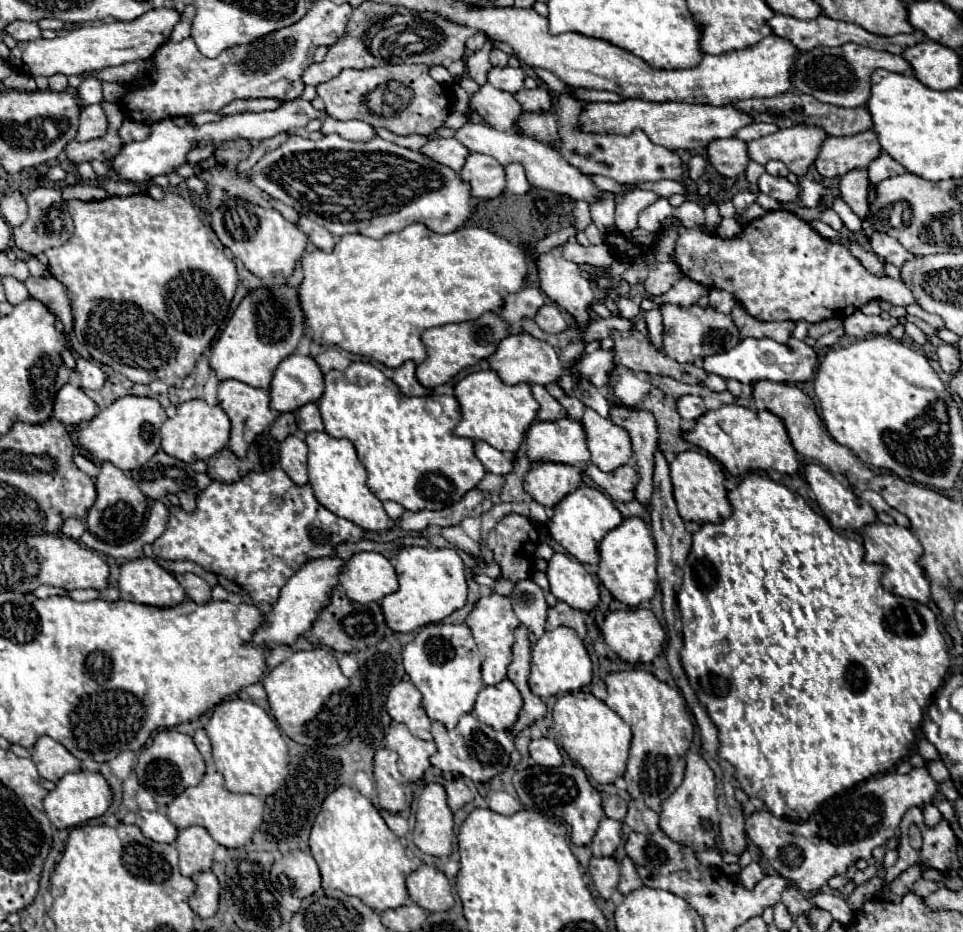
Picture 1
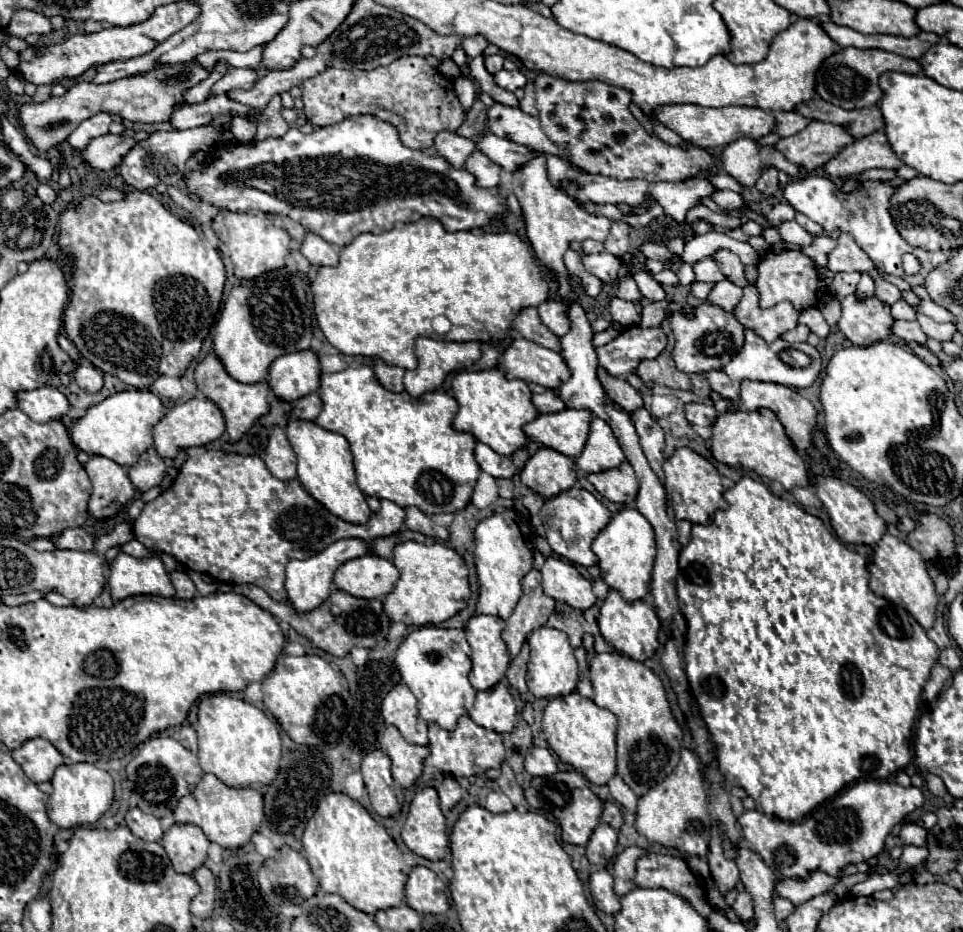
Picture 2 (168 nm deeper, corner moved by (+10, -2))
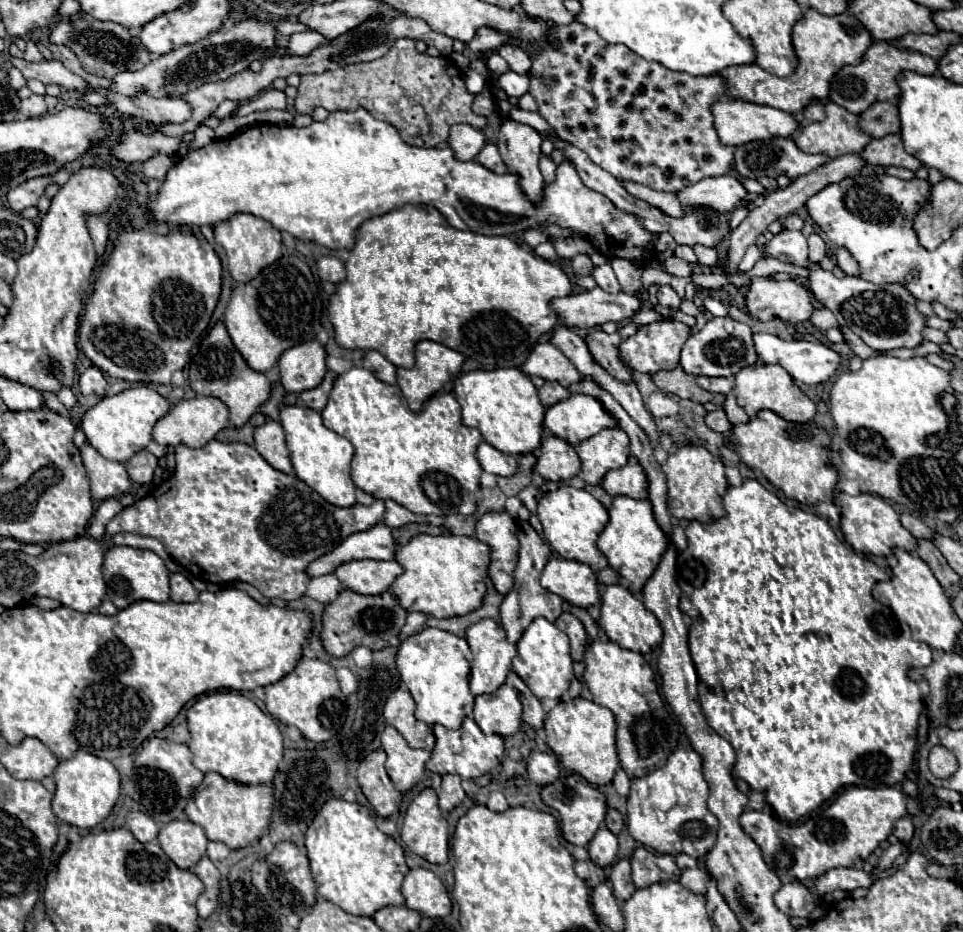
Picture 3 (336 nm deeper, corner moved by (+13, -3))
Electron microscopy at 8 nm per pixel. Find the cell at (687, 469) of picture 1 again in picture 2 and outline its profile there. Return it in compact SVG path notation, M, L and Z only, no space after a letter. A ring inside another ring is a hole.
M677 448L673 456L665 460L663 472L667 498L679 520L687 520L691 524L709 524L713 522L713 514L727 506L727 502L723 500L723 486L717 468L707 458L695 454L693 450Z

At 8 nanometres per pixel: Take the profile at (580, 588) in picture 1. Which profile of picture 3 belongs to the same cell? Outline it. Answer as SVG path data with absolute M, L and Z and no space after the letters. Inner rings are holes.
M552 557L542 571L542 587L584 609L600 601L596 573L580 561Z

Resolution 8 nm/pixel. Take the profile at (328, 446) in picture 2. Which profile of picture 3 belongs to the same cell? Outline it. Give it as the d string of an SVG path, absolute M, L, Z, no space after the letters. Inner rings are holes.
M284 405L280 409L280 423L286 433L286 445L290 449L296 475L336 507L352 507L356 503L356 487L350 479L350 461L354 455L352 443L324 427L318 411L302 405Z

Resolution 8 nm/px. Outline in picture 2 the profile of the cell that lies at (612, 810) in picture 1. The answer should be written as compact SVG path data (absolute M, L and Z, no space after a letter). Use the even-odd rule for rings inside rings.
M605 802L605 804L603 804L603 814L601 814L601 820L603 820L605 824L613 826L615 830L619 830L619 828L621 828L621 824L623 824L623 816L621 816L619 806L617 806L615 802Z

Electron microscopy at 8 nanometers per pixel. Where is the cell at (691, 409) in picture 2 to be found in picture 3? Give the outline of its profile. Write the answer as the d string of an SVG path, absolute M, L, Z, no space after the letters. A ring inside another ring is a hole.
M716 409L716 411L708 413L708 415L706 415L706 423L708 423L714 431L724 433L724 435L730 433L730 429L732 429L732 423L730 423L730 419L726 417L724 409Z

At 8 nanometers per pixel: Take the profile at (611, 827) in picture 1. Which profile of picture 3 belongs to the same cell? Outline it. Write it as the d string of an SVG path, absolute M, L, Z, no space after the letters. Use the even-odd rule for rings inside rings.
M600 827L598 833L594 835L594 839L588 843L588 853L590 853L590 859L598 867L612 865L616 861L616 855L618 855L618 839L616 839L616 835L610 829Z

